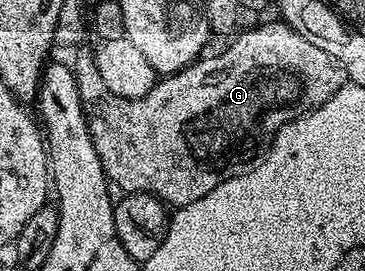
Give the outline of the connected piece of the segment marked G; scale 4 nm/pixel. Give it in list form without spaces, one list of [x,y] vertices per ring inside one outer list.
[[[275,18],[271,24],[260,25],[259,28],[250,28],[247,32],[245,30],[239,31],[229,41],[229,44],[230,48],[224,49],[223,52],[218,52],[215,56],[203,55],[187,65],[186,68],[180,69],[173,75],[167,75],[161,81],[160,90],[144,94],[144,98],[120,98],[120,94],[112,94],[112,90],[108,90],[104,78],[100,78],[100,70],[96,66],[94,56],[82,51],[77,53],[79,56],[72,60],[72,67],[76,86],[80,92],[82,109],[88,122],[88,130],[92,134],[92,146],[96,146],[96,154],[100,158],[102,169],[106,171],[106,179],[115,189],[122,188],[123,193],[152,194],[167,206],[173,206],[175,209],[183,208],[186,204],[196,202],[196,198],[204,198],[204,194],[216,190],[216,186],[220,186],[228,178],[237,176],[247,166],[253,165],[274,143],[274,135],[285,124],[292,122],[297,116],[303,116],[305,112],[311,112],[313,108],[319,108],[324,102],[328,102],[328,98],[332,98],[340,89],[345,88],[348,83],[346,70],[338,61],[332,59],[324,50],[320,50],[320,46],[312,46],[312,42],[308,42],[308,38],[304,38],[304,34],[292,30],[290,24],[278,18]]]

